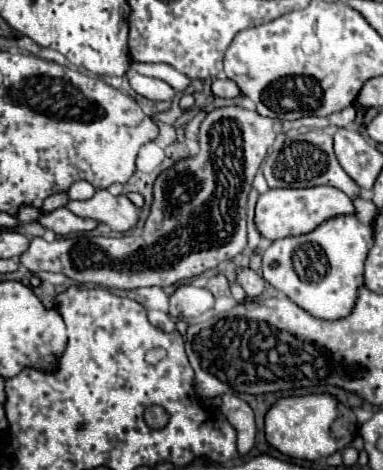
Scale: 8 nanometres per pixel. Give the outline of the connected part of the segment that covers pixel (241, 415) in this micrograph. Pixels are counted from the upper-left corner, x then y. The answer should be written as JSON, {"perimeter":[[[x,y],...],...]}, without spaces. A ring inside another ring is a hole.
{"perimeter":[[[225,394],[221,412],[229,420],[229,424],[237,430],[237,450],[247,454],[255,444],[255,416],[249,404],[235,394]]]}

